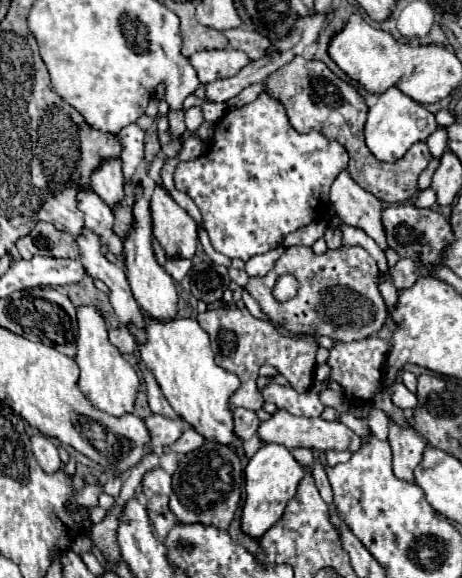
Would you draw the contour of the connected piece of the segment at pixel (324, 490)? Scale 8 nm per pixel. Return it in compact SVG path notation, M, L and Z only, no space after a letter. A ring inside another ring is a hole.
M318 450L313 451L314 456L314 466L311 471L313 478L315 479L316 487L318 488L318 491L320 492L320 496L322 497L325 502L330 505L333 503L333 492L331 485L329 483L327 474L322 467L321 463L319 462L319 452Z

